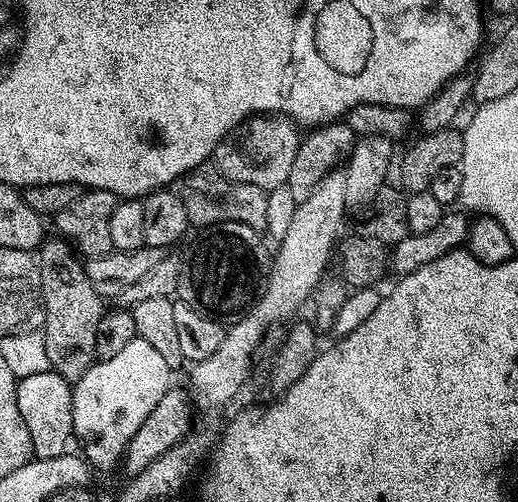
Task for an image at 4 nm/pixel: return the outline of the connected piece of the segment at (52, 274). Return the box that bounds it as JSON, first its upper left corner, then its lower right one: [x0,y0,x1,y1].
[37,237,105,381]

